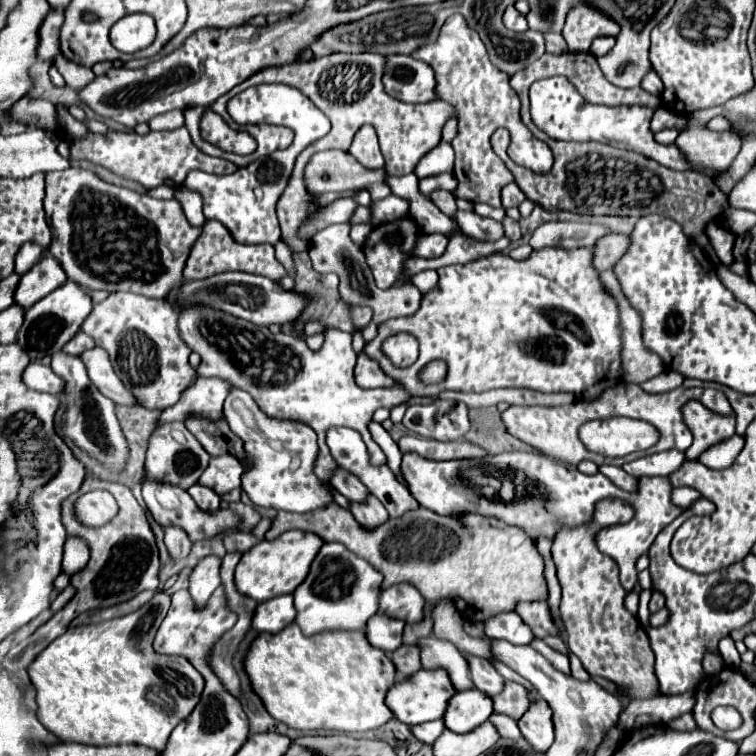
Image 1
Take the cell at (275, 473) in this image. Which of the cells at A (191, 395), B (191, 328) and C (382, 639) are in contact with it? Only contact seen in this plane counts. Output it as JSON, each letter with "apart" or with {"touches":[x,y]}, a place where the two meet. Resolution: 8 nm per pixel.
{"A":{"touches":[224,401]},"B":{"touches":[289,419]},"C":"apart"}

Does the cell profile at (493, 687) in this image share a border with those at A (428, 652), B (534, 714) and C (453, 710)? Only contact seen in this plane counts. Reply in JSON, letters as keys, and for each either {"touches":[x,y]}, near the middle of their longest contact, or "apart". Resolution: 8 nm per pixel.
{"A":{"touches":[469,670]},"B":"apart","C":{"touches":[483,692]}}

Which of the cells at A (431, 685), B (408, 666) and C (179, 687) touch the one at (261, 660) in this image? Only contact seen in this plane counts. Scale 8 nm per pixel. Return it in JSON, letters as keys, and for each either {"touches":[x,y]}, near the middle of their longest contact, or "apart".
{"A":{"touches":[385,698]},"B":{"touches":[394,665]},"C":"apart"}

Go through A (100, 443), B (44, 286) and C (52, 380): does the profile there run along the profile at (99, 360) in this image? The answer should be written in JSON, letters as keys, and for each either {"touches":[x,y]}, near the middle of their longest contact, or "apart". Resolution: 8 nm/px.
{"A":{"touches":[94,383]},"B":"apart","C":"apart"}

